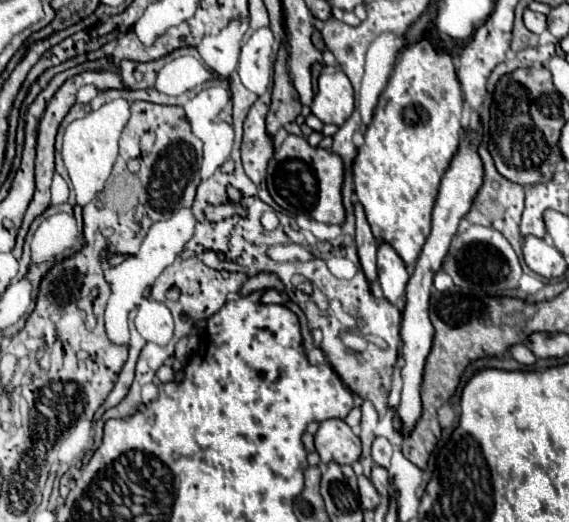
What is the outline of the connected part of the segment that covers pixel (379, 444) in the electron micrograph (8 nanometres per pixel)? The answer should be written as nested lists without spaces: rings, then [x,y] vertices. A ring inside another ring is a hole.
[[[375,438],[373,442],[373,448],[371,448],[371,456],[373,460],[379,464],[379,466],[389,466],[389,460],[391,460],[391,452],[393,452],[393,446],[387,438]]]

